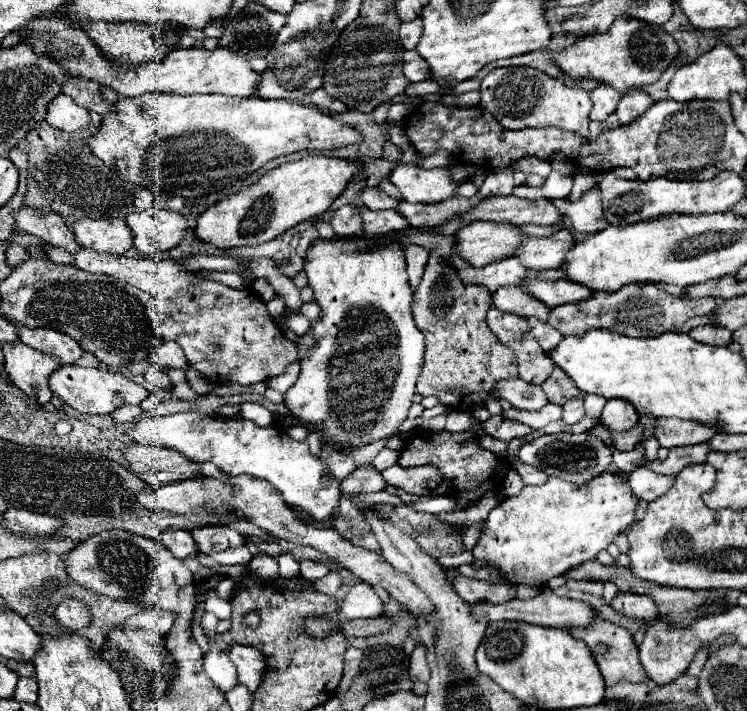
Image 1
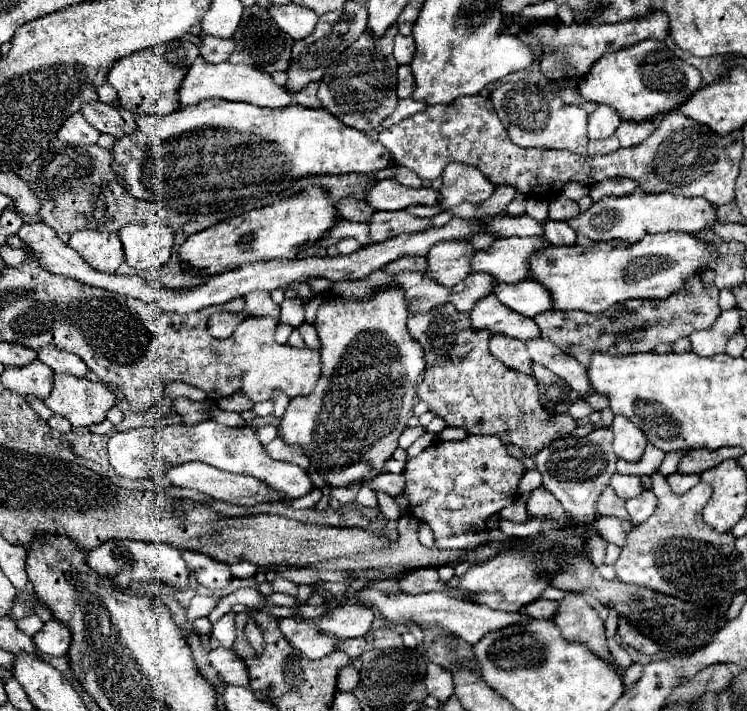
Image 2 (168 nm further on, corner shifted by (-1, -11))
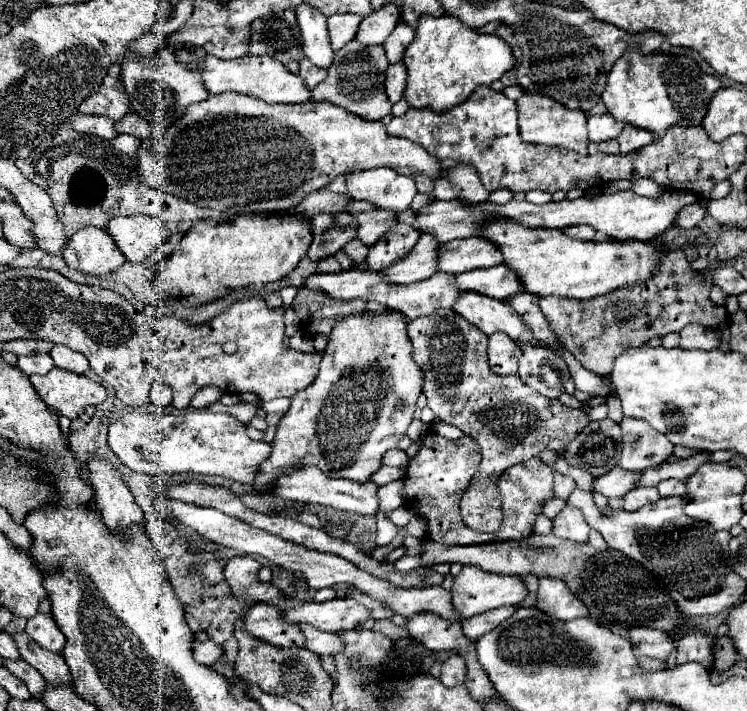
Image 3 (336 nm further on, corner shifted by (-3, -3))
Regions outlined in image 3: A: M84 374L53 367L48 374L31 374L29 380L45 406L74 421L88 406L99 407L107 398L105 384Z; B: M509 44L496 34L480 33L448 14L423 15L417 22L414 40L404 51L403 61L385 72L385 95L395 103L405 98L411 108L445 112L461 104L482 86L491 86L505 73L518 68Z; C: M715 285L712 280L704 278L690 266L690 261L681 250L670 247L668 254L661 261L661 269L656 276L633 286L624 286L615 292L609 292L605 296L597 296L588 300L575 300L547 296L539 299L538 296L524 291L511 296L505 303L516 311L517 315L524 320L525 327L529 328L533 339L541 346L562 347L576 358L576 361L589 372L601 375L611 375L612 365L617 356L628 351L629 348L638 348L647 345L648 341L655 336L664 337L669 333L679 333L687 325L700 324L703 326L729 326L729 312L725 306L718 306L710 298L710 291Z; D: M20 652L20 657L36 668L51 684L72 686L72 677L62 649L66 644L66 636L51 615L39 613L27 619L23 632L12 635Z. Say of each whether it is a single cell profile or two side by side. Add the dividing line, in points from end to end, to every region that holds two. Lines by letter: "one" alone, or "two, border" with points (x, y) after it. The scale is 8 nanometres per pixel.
A: one
B: two, border (403, 60), (406, 69), (403, 97)
C: two, border (539, 299), (539, 310), (562, 346)
D: two, border (24, 631), (40, 646), (49, 651), (61, 653)

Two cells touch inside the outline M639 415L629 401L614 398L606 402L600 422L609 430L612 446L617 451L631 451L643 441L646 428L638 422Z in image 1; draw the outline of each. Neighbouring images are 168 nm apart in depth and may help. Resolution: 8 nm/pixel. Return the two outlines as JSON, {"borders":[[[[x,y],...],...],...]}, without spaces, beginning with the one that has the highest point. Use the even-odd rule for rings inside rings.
{"borders":[[[[618,398],[608,399],[602,410],[600,422],[607,430],[628,431],[638,423],[639,415],[629,401]]],[[[638,422],[628,431],[617,432],[609,430],[608,432],[613,448],[617,451],[631,451],[643,441],[642,435],[644,429],[646,429],[644,425],[641,425],[641,423]]]]}

